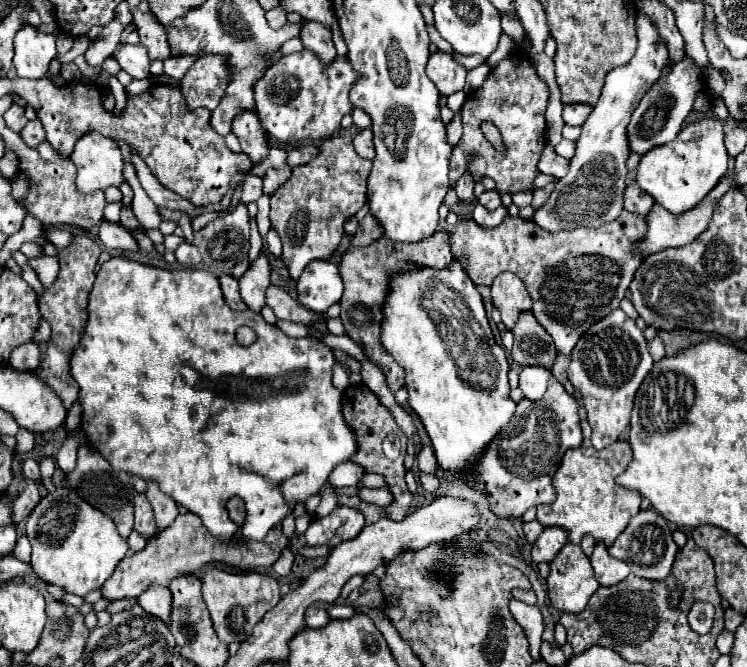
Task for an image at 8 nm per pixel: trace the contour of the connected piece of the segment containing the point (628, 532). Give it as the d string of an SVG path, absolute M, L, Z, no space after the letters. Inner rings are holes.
M639 511L607 551L611 557L625 561L633 575L637 575L641 579L661 581L669 575L677 549L679 547L675 545L673 537L671 537L669 523L655 511Z

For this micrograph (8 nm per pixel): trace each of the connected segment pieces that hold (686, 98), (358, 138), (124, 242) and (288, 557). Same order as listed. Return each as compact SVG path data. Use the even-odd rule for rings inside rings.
M683 57L681 61L673 63L671 71L661 77L641 99L639 107L635 109L631 123L627 127L627 135L629 135L629 143L631 143L631 151L645 155L647 151L671 143L675 139L675 135L681 131L687 115L693 111L693 103L697 93L703 89L703 75L701 69L695 65L695 61L691 61L691 57Z
M363 129L353 137L353 147L359 157L363 159L373 159L375 157L375 147L373 147L373 133L371 129Z
M103 221L99 225L99 239L107 249L119 249L119 251L139 251L137 241L133 239L131 231L117 225L117 223L109 223Z
M287 549L287 551L283 551L283 555L277 559L277 563L273 565L273 571L277 573L277 575L289 575L291 573L291 567L293 567L293 559L295 559L295 555Z

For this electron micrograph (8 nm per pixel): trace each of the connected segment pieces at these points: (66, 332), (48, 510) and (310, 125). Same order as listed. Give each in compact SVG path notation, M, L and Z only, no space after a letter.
M75 235L69 247L57 251L57 261L59 261L59 275L55 283L47 289L43 289L43 295L37 299L39 311L43 319L51 325L51 339L47 345L47 351L39 363L39 367L33 371L47 387L55 391L55 395L61 399L63 407L69 411L71 405L77 401L77 391L75 381L67 375L67 361L71 357L71 351L79 345L81 331L87 323L87 303L89 303L89 293L93 289L93 267L97 263L101 249L99 245L85 237L85 235Z
M59 487L39 501L35 511L27 517L27 537L33 547L31 567L39 579L79 597L99 589L129 551L127 539L117 533L115 523L65 487Z
M303 49L287 55L267 69L267 75L255 85L257 117L271 141L277 143L317 143L341 129L341 119L353 111L349 91L359 79L347 57L335 57L325 65L313 51Z

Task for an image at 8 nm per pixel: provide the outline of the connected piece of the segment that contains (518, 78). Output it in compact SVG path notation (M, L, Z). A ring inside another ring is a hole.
M517 47L511 57L503 59L497 67L491 69L485 83L477 91L467 95L467 101L461 109L463 137L459 145L453 149L449 159L449 187L455 187L455 183L463 173L471 173L475 181L491 177L497 183L499 193L513 195L517 191L531 189L535 175L539 175L537 163L545 147L547 99L549 99L547 83L537 75L525 51ZM483 121L495 123L507 145L507 155L497 153L495 147L485 139L485 135L481 133ZM469 151L477 153L477 159L471 163L467 161Z

